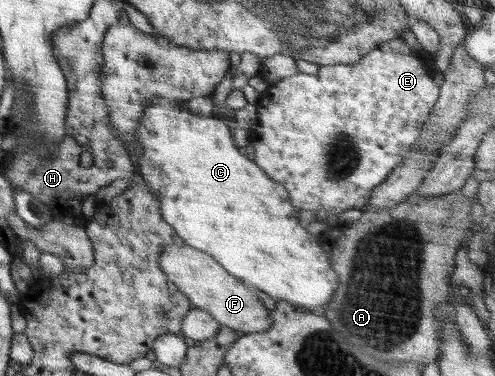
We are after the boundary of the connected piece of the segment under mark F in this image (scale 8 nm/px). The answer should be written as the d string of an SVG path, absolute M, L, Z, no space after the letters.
M164 246L158 256L159 268L193 306L206 310L215 321L239 332L265 332L271 328L271 310L257 298L250 286L231 276L210 254L191 246Z

